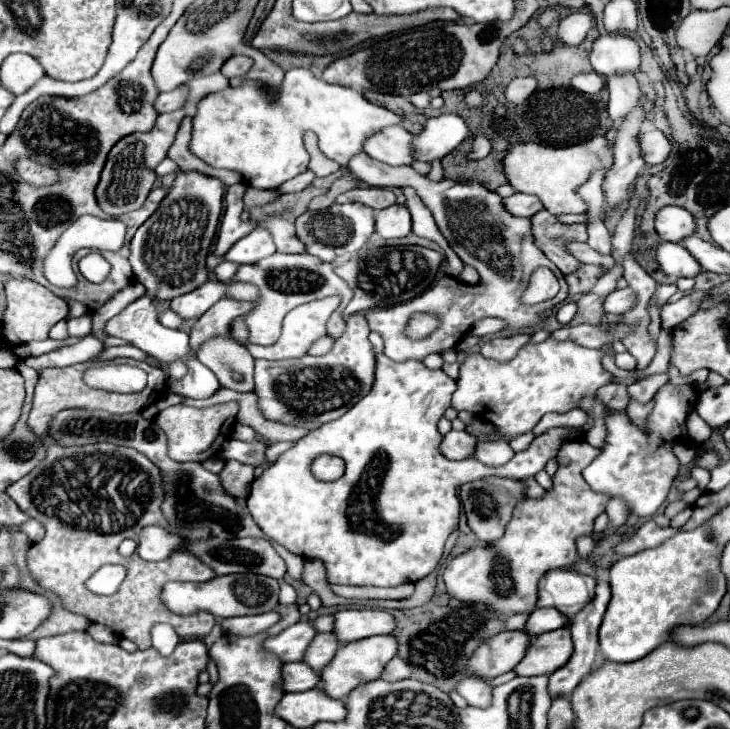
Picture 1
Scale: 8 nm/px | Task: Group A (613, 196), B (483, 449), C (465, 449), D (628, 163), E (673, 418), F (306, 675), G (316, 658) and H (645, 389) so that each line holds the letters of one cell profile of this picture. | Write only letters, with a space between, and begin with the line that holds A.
A D
B
C
E
F
G
H

